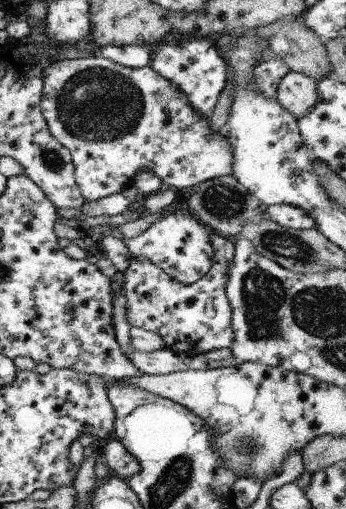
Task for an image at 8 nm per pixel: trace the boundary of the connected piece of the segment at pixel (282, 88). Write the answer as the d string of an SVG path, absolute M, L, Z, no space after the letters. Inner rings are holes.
M288 71L277 85L277 99L297 120L313 110L318 99L317 81Z

